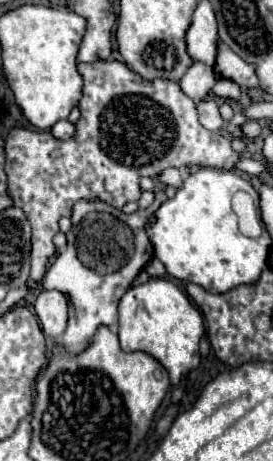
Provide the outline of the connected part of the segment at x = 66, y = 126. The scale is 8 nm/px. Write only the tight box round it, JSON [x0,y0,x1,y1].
[49,120,75,140]

